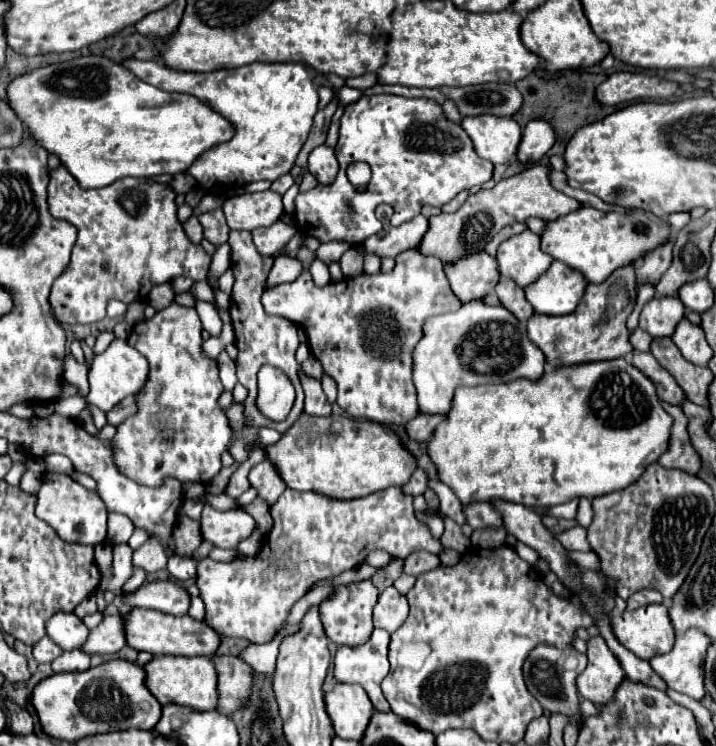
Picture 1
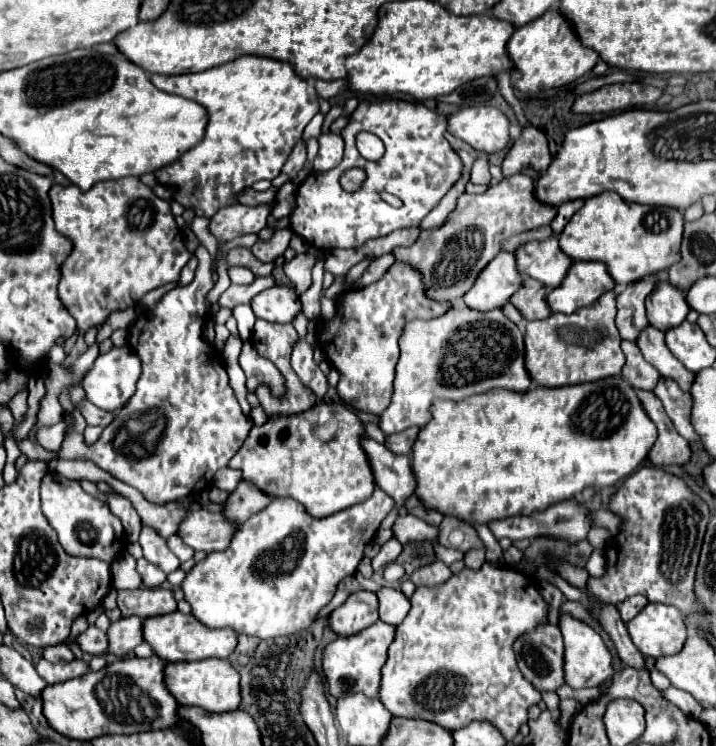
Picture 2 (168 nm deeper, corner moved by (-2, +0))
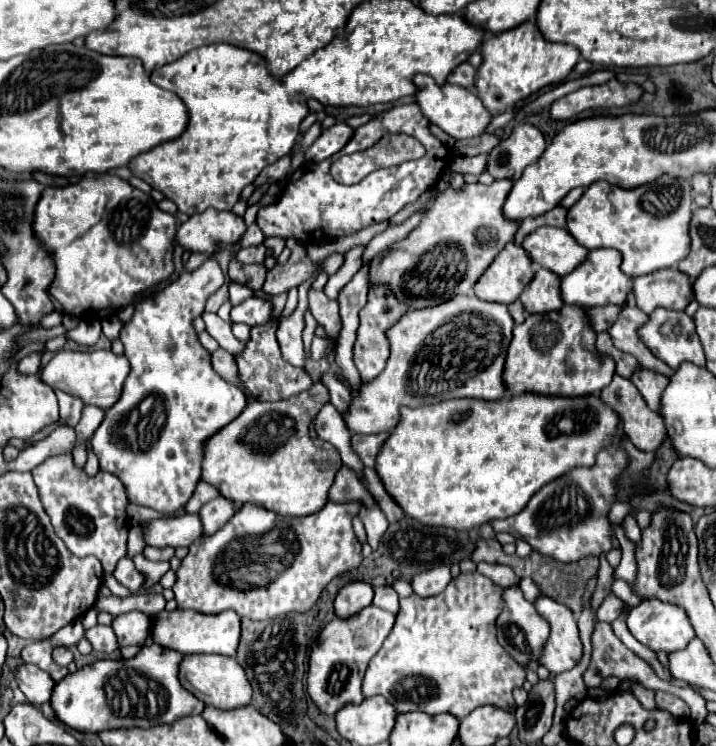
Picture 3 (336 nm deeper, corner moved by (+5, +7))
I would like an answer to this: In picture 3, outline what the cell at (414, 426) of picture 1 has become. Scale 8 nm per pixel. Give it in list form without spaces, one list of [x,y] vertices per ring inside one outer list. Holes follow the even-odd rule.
[[[388,433],[378,435],[352,435],[350,445],[354,447],[354,453],[360,457],[364,467],[374,467],[374,459],[378,455],[378,447],[382,447],[382,439],[386,439]]]

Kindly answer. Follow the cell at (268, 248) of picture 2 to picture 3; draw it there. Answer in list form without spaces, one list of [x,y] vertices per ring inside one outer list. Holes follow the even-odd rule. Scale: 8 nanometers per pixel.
[[[258,245],[258,247],[244,247],[238,251],[238,261],[242,265],[252,265],[252,263],[264,263],[266,257],[266,247]]]

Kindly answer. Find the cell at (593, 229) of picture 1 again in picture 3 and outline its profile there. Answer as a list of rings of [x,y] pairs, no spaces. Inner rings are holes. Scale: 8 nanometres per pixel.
[[[662,175],[634,189],[622,189],[606,181],[592,183],[580,201],[570,207],[568,231],[588,249],[614,247],[622,253],[622,271],[640,277],[658,269],[676,267],[690,253],[690,219],[694,199],[690,179]]]

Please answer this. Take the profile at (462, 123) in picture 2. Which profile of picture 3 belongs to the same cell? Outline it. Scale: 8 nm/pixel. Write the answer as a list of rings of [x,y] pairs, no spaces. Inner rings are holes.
[[[414,75],[414,85],[418,87],[416,91],[416,103],[422,111],[422,115],[438,125],[444,133],[448,133],[452,139],[470,139],[470,137],[478,137],[484,133],[486,125],[490,123],[490,113],[486,111],[486,107],[482,107],[482,101],[474,95],[472,89],[460,87],[460,85],[438,85],[432,77],[428,75]]]

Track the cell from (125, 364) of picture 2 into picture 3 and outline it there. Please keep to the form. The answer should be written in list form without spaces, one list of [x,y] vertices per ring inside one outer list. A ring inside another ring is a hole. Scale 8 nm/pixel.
[[[58,351],[40,371],[40,379],[52,389],[60,389],[68,395],[80,397],[86,405],[110,409],[122,393],[122,385],[128,371],[128,359],[124,355],[114,355],[112,351]]]

